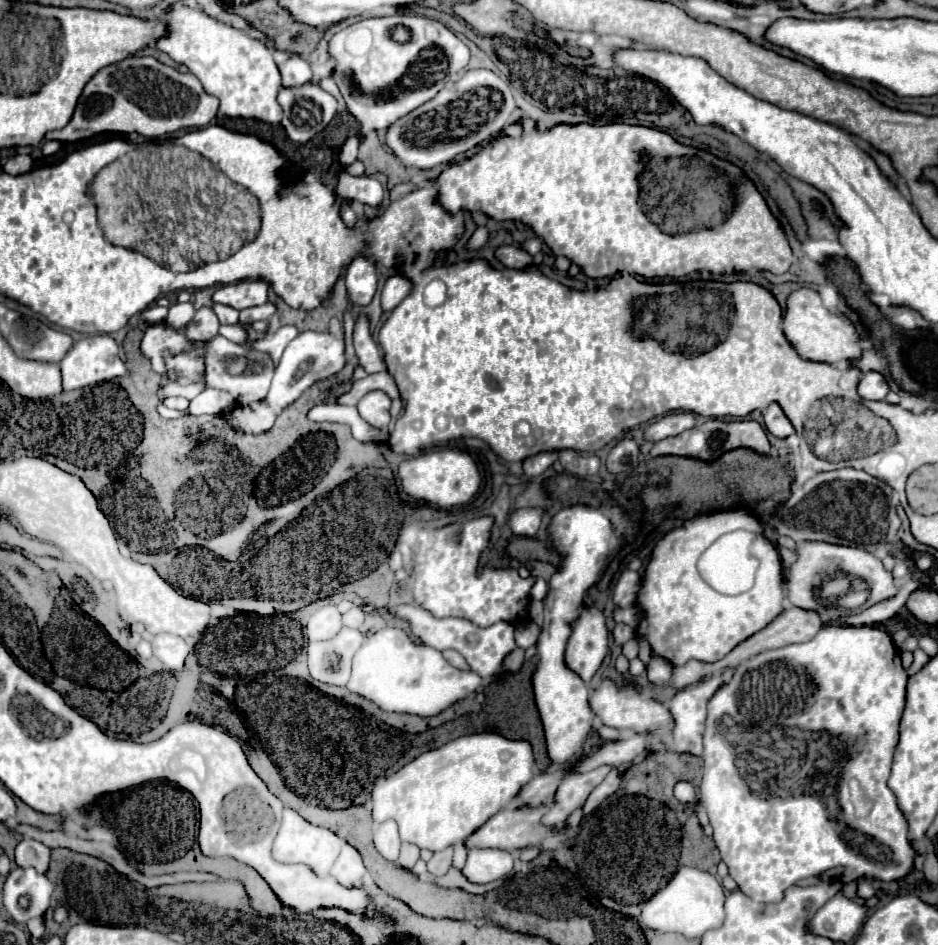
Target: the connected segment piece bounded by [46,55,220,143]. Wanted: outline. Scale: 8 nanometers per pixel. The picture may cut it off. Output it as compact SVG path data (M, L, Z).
M128 57L124 61L118 61L114 65L108 65L100 69L92 81L84 87L84 93L76 105L76 111L72 115L72 121L60 129L60 131L50 131L46 139L56 139L56 141L68 141L74 143L78 139L92 137L96 133L140 133L144 137L162 137L168 133L174 133L178 129L188 129L188 127L206 127L218 113L218 97L208 95L200 81L192 73L180 73L154 57Z

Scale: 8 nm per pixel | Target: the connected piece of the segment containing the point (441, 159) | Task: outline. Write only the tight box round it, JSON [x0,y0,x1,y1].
[386,69,516,169]

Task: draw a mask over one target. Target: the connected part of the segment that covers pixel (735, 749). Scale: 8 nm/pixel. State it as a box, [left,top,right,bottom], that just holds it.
[700,625,916,903]

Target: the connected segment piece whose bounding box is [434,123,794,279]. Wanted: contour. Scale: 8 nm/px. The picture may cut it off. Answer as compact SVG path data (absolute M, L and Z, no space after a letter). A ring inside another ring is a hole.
M560 123L546 131L534 129L528 133L528 137L520 139L508 135L496 137L496 141L490 141L478 153L450 163L434 179L434 185L438 187L438 203L446 209L446 213L454 215L458 211L480 211L496 221L522 221L524 225L532 227L532 231L548 245L554 255L568 257L586 273L586 277L592 279L610 279L618 273L640 275L646 279L680 279L702 269L710 273L750 273L754 269L786 273L794 261L794 253L782 223L774 217L758 187L744 176L740 168L713 154L710 156L709 152L682 145L670 133L654 127L626 123ZM640 149L644 149L648 157L700 157L706 163L722 169L734 181L734 193L740 195L742 203L724 221L724 225L716 229L702 229L698 233L676 237L660 233L658 227L638 207L638 173L644 167L640 161Z

